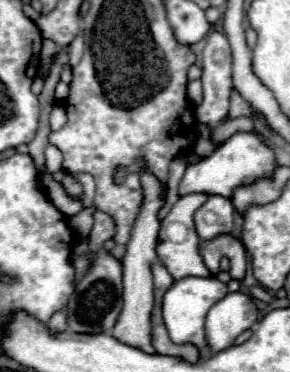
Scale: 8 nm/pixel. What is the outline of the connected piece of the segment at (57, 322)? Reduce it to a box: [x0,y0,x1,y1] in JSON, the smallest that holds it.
[47,311,67,333]

